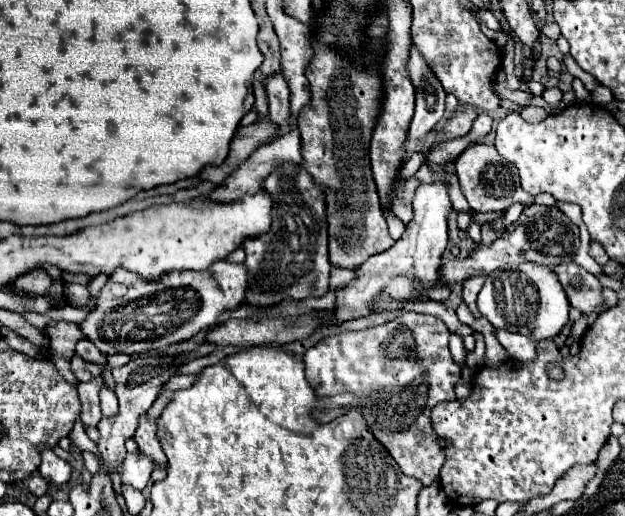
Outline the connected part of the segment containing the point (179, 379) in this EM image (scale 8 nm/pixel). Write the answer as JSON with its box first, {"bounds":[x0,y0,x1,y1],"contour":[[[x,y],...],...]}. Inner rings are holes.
{"bounds":[162,375,194,391],"contour":[[[174,375],[164,387],[162,391],[178,391],[178,389],[186,389],[194,383],[194,375]]]}

